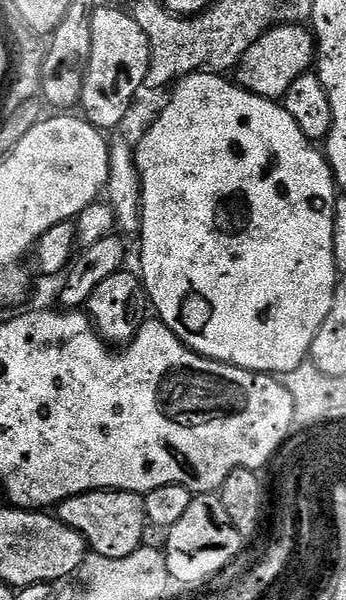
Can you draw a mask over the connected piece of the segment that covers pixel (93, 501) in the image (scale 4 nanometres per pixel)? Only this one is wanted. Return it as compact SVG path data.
M98 489L65 499L57 507L57 516L61 523L65 523L87 540L87 548L92 554L105 559L125 559L125 555L133 555L133 551L144 544L143 536L149 530L143 499L142 493Z

